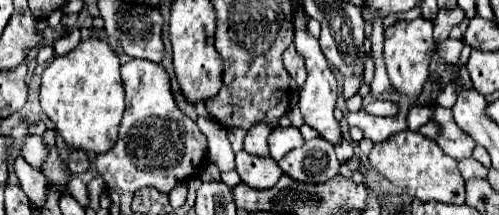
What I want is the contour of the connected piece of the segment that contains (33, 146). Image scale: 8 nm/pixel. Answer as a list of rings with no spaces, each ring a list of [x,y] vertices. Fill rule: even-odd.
[[[24,136],[22,140],[22,146],[18,148],[18,154],[24,156],[32,166],[36,166],[40,172],[42,172],[42,164],[46,160],[46,146],[42,144],[42,138],[40,136]]]

